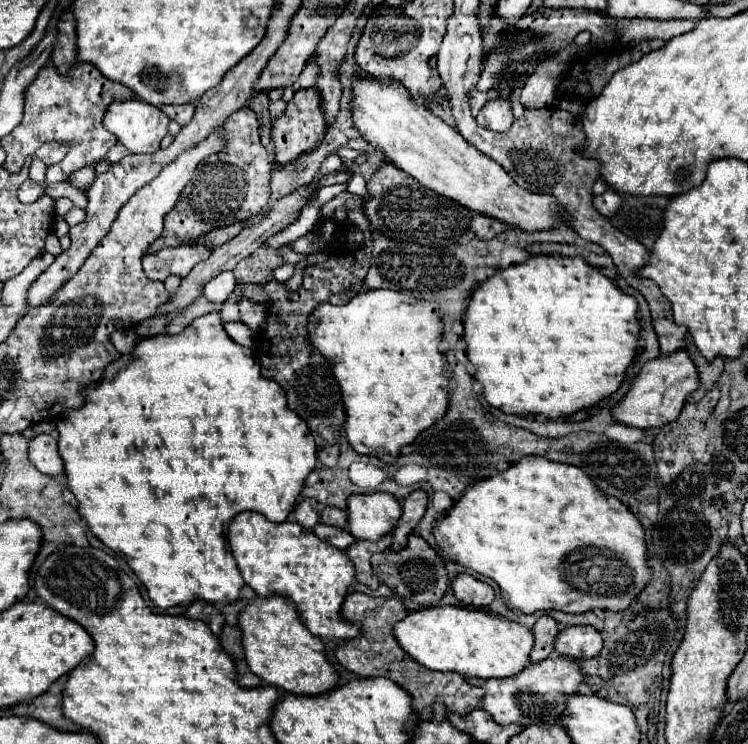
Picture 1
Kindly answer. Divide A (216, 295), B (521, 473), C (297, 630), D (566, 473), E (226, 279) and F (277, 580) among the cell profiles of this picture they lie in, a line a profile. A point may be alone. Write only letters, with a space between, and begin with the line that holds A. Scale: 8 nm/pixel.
A E
B D
C
F

